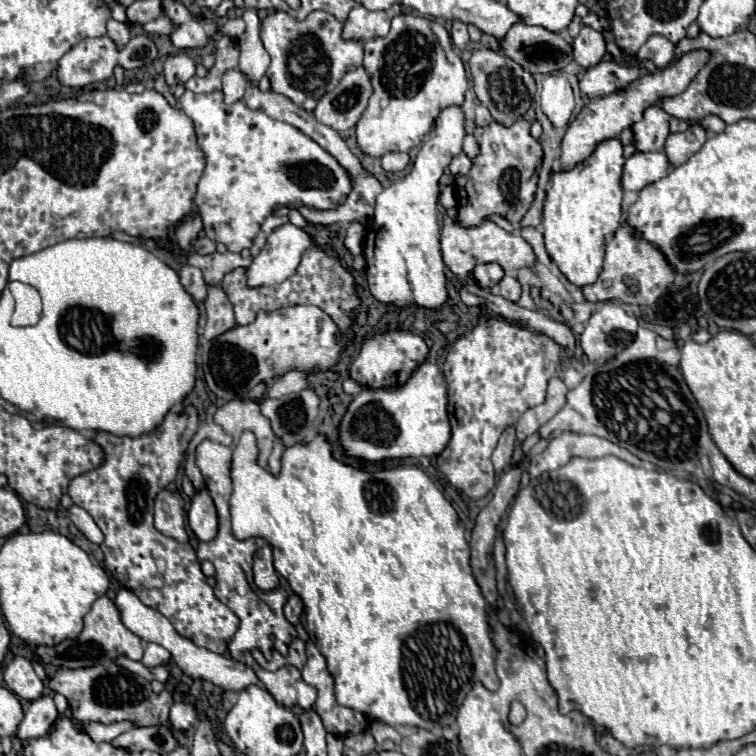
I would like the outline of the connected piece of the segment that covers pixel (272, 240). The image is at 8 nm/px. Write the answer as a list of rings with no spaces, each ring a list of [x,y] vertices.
[[[283,224],[267,238],[265,248],[253,258],[247,268],[247,286],[261,288],[271,284],[281,284],[291,278],[299,266],[301,254],[311,246],[311,236],[295,228],[293,224]]]

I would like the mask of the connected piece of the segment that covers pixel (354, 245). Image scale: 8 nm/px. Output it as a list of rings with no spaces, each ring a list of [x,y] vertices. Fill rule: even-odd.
[[[351,222],[345,232],[345,248],[351,252],[351,256],[357,256],[363,252],[363,240],[365,240],[365,226],[359,222]]]

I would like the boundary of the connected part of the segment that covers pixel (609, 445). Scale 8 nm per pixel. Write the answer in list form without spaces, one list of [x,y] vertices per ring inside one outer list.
[[[567,432],[563,436],[555,436],[553,442],[547,446],[547,450],[537,454],[531,460],[527,472],[531,474],[531,478],[537,478],[543,472],[551,472],[555,468],[561,468],[563,464],[567,464],[575,456],[603,458],[609,454],[613,454],[633,466],[641,466],[641,460],[637,456],[633,456],[631,452],[627,452],[625,448],[621,448],[619,444],[613,444],[613,442],[599,438],[599,436],[585,436],[585,434]]]

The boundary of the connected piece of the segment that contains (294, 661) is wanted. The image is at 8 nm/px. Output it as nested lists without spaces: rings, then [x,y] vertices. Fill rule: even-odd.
[[[295,638],[295,640],[289,644],[287,662],[289,662],[291,666],[297,666],[299,670],[305,666],[305,662],[307,662],[307,656],[305,656],[305,642],[303,642],[301,638]]]

